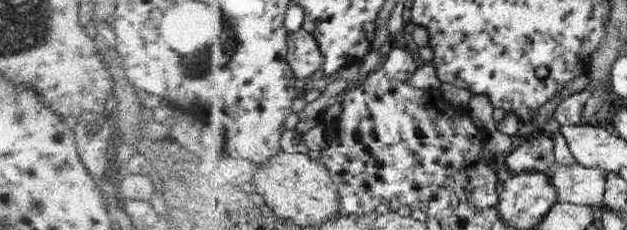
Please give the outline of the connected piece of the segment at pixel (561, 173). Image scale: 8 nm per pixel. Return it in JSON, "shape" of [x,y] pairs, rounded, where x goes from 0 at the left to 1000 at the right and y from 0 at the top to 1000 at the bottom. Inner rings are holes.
{"shape":[[[884,709],[880,748],[888,809],[888,874],[922,891],[951,891],[962,874],[965,835],[967,735],[931,726],[922,709],[893,722]]]}

